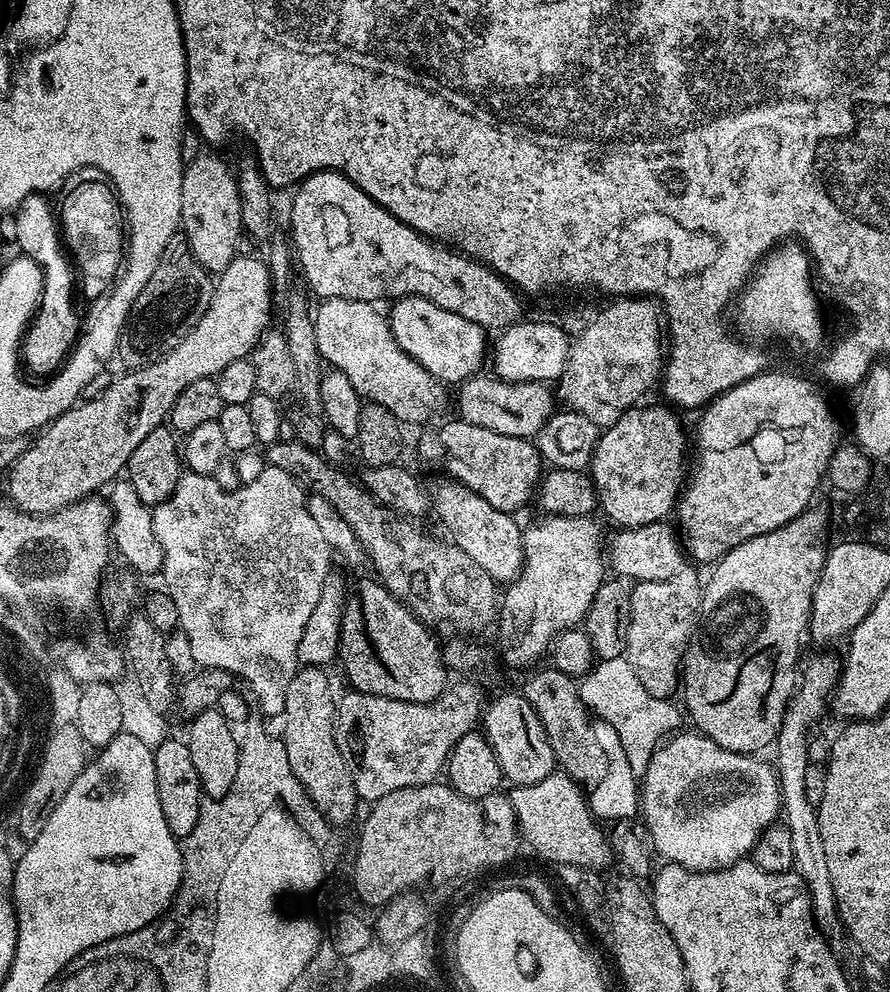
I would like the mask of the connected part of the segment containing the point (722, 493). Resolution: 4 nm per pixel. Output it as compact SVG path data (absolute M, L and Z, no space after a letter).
M772 371L759 372L754 378L726 390L699 413L699 416L701 415L700 425L696 428L696 440L694 436L694 451L691 453L690 467L686 472L686 483L678 497L678 512L680 508L678 528L686 541L687 555L691 559L693 556L697 560L697 562L695 561L697 565L708 563L708 565L711 565L713 562L722 559L734 546L738 546L758 534L770 534L770 530L778 530L778 526L786 526L786 522L802 515L813 503L812 495L815 494L820 480L822 484L825 479L828 463L834 454L834 450L842 443L840 424L836 421L836 416L832 413L827 398L824 397L823 390L825 391L825 389L819 383L817 383L818 385L811 384L804 376L795 376L792 372Z

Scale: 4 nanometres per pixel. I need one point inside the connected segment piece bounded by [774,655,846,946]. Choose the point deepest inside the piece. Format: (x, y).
(817, 681)

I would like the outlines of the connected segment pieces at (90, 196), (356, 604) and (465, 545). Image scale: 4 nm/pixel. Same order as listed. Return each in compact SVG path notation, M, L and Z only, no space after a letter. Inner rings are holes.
M103 179L84 180L76 183L68 193L63 195L60 202L60 222L68 222L68 233L72 242L64 242L65 249L69 254L71 263L77 273L80 272L80 284L90 288L80 288L83 297L93 300L100 297L107 290L111 289L112 283L119 275L122 266L122 251L124 248L124 234L122 231L122 210L112 186ZM72 204L72 208L68 208ZM106 222L112 222L114 238L114 254L96 254L96 238L110 238L110 226ZM90 246L90 254L80 254L84 248Z
M369 578L347 593L338 660L344 663L344 672L352 683L349 685L357 692L429 704L437 700L450 683L441 645L436 645L431 635L435 636L428 625L418 620L400 599L386 591L380 581Z
M451 478L443 479L434 481L432 488L430 486L430 508L444 523L451 543L470 554L470 558L490 574L490 578L498 582L515 580L524 567L524 534L521 525L516 525L517 517L490 506L486 498L471 492L465 484Z

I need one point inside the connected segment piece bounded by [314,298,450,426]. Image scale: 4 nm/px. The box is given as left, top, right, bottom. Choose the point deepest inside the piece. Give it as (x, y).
(353, 335)

